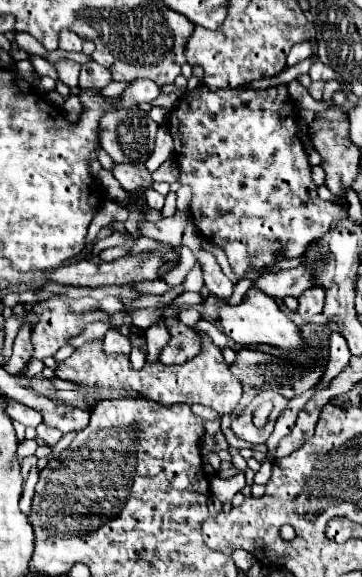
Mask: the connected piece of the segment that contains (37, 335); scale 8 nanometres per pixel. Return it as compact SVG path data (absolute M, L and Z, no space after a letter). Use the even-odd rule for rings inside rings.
M55 295L39 305L33 307L33 313L39 315L39 323L35 325L33 333L31 333L31 341L33 341L33 347L35 347L35 353L33 357L35 359L45 359L45 357L53 357L57 353L59 347L67 345L67 341L75 335L79 335L87 323L91 321L109 321L109 315L101 313L95 309L97 307L97 301L95 299L69 299L69 297L63 297L63 295Z

